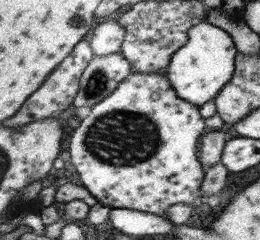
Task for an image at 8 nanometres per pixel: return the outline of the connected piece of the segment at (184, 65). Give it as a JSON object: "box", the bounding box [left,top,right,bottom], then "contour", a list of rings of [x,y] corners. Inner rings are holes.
{"box":[166,20,237,107],"contour":[[[209,20],[202,21],[189,30],[187,44],[173,54],[167,66],[166,75],[171,88],[181,100],[201,107],[205,102],[215,99],[231,80],[237,52],[231,36],[225,30],[210,24]]]}

